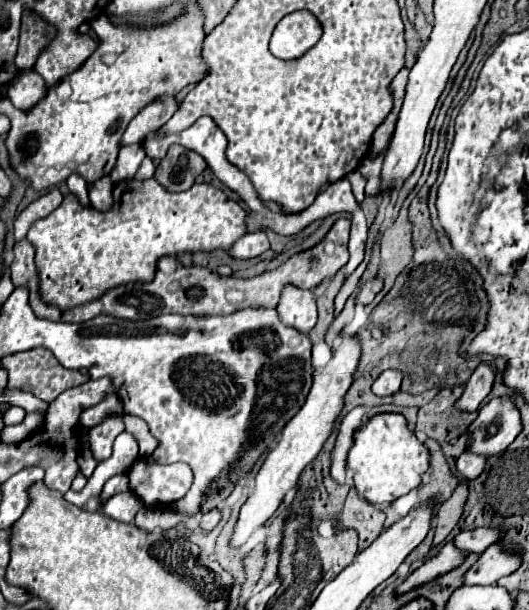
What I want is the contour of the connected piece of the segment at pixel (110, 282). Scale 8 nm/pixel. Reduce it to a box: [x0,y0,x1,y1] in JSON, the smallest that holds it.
[27,179,249,309]

